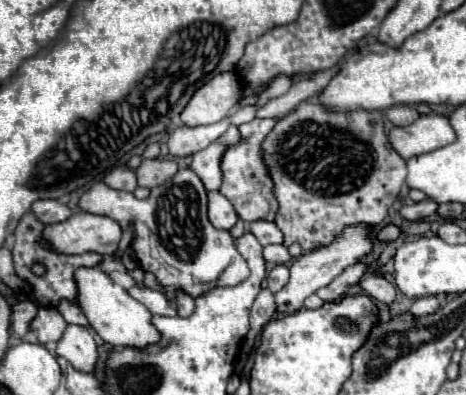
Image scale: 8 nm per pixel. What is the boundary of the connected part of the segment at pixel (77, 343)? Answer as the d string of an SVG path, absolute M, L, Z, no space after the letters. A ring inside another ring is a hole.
M68 325L56 345L56 355L66 357L66 361L74 365L78 371L92 373L98 359L96 341L86 327Z

